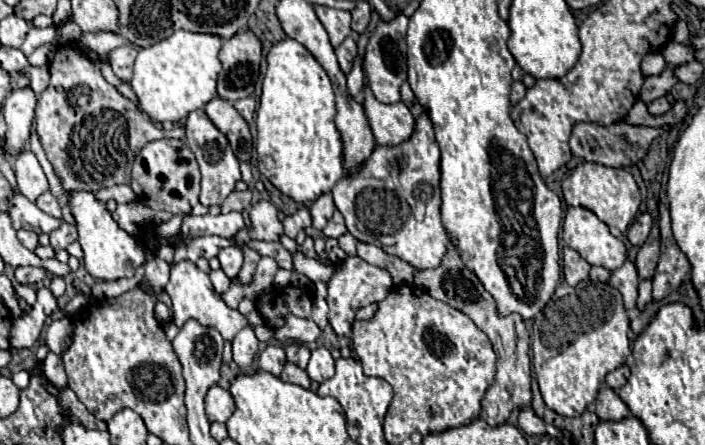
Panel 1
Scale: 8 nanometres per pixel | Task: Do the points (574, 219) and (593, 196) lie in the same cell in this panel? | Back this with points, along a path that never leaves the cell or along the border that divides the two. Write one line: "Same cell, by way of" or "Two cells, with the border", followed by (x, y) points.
Two cells, with the border (568, 207), (581, 207), (591, 210), (601, 222), (607, 225), (609, 232), (613, 236), (621, 239), (624, 238)

